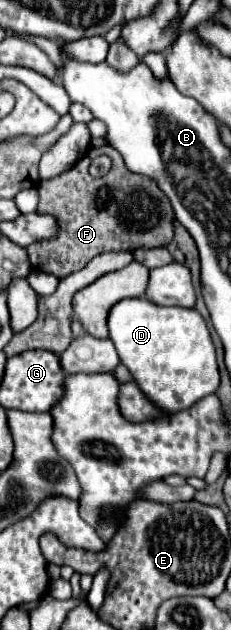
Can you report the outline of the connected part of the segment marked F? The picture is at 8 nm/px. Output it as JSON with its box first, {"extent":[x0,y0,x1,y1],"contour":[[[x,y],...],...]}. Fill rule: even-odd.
{"extent":[25,146,175,278],"contour":[[[111,146],[89,150],[73,168],[69,168],[61,176],[39,182],[37,190],[39,190],[37,214],[53,214],[57,220],[57,236],[35,242],[25,248],[29,254],[31,268],[37,272],[47,272],[57,278],[65,278],[67,274],[81,270],[97,254],[111,252],[111,250],[121,252],[121,250],[135,250],[135,248],[159,248],[159,246],[167,246],[173,238],[175,216],[165,194],[159,190],[159,186],[151,178],[129,172],[123,164],[121,154]],[[101,154],[107,154],[111,158],[111,170],[101,178],[93,178],[89,174],[89,164],[91,164],[91,158],[101,156]]]}

